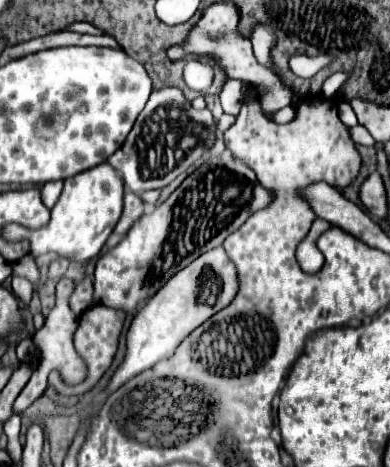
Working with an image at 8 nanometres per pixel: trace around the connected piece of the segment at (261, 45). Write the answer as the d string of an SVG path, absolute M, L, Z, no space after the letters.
M256 24L256 26L252 26L252 30L250 30L250 42L252 42L252 46L254 46L256 58L260 58L260 62L266 64L266 68L272 68L270 48L272 48L272 44L276 42L274 32L272 32L268 26L264 26L264 24Z

